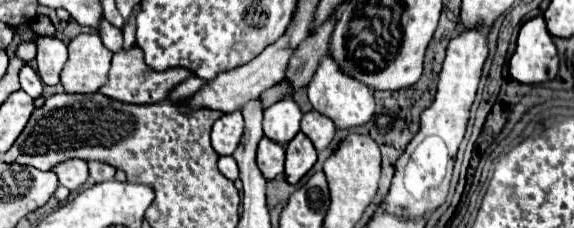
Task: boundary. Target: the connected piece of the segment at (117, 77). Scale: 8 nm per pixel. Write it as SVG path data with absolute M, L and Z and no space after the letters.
M134 44L128 50L122 48L122 50L114 52L108 82L100 88L100 92L104 96L110 96L110 98L116 98L116 100L122 100L122 102L148 104L148 102L158 102L158 100L166 98L176 84L184 82L190 76L194 76L194 72L190 72L186 68L170 68L170 70L164 70L164 72L154 72L148 64L144 64L142 48L138 48L138 44Z

